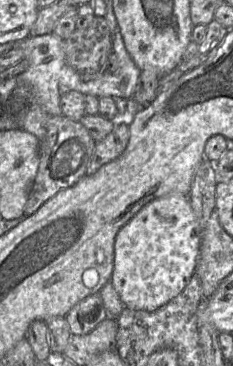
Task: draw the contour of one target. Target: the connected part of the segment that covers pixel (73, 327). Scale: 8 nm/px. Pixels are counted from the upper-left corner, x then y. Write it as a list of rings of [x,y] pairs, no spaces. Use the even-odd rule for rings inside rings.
[[[96,293],[73,306],[66,315],[66,320],[73,335],[86,335],[107,317],[108,313],[103,305],[100,293]]]

